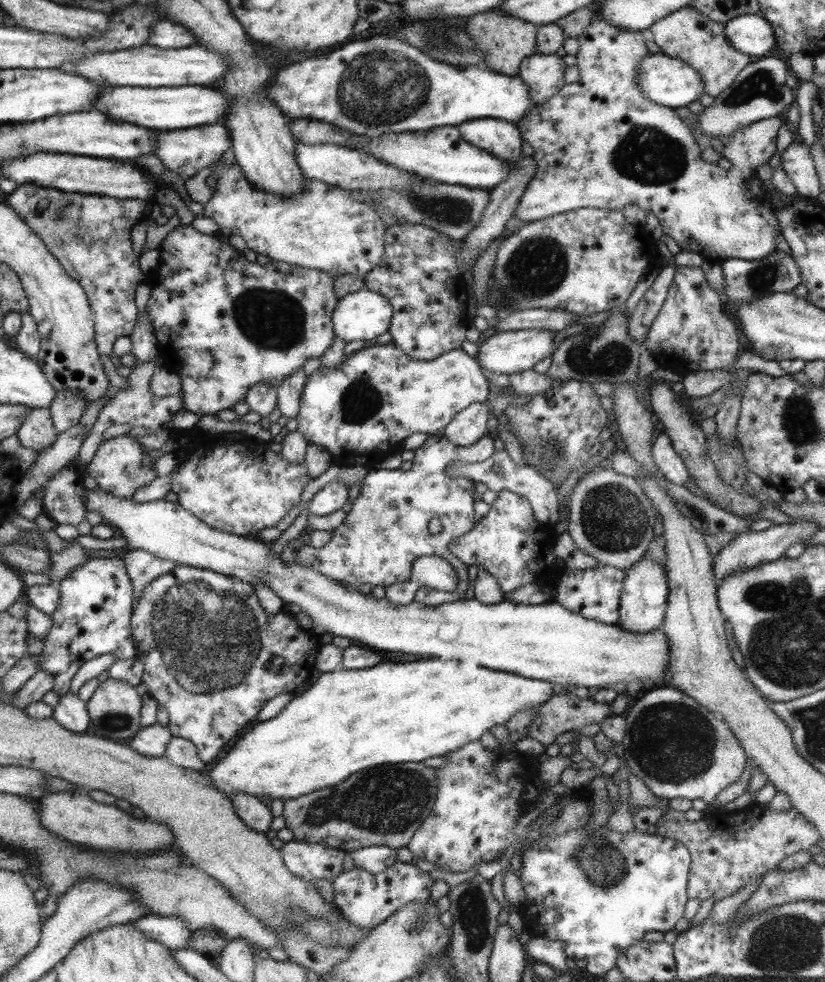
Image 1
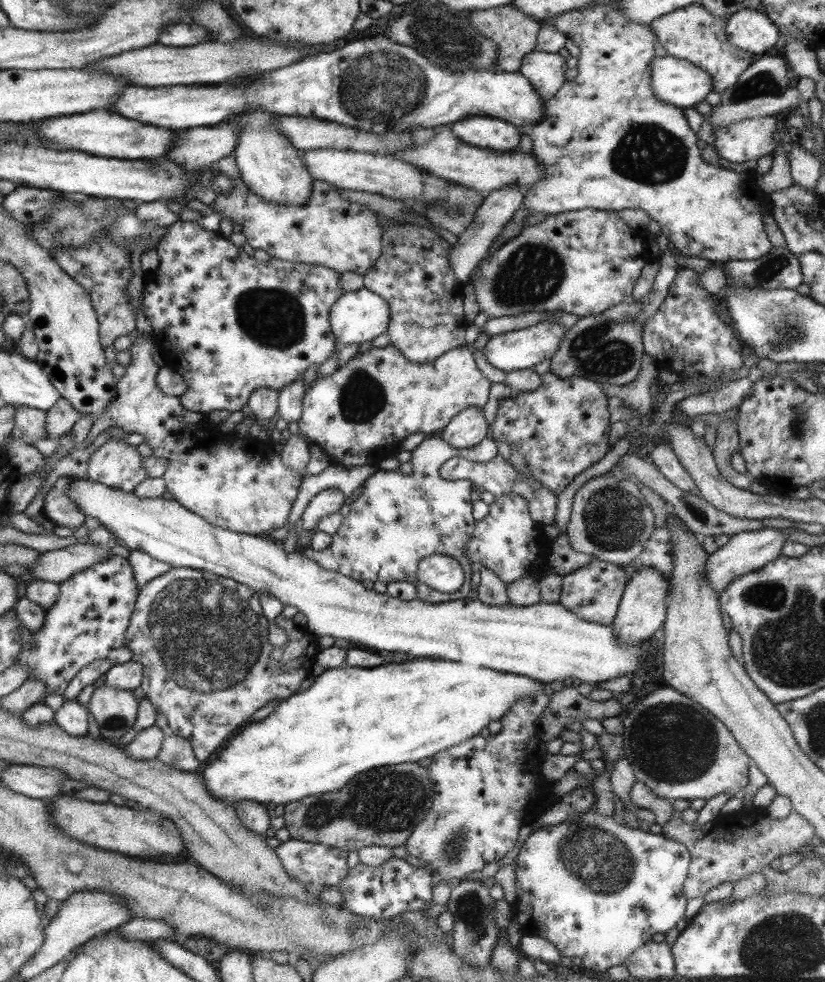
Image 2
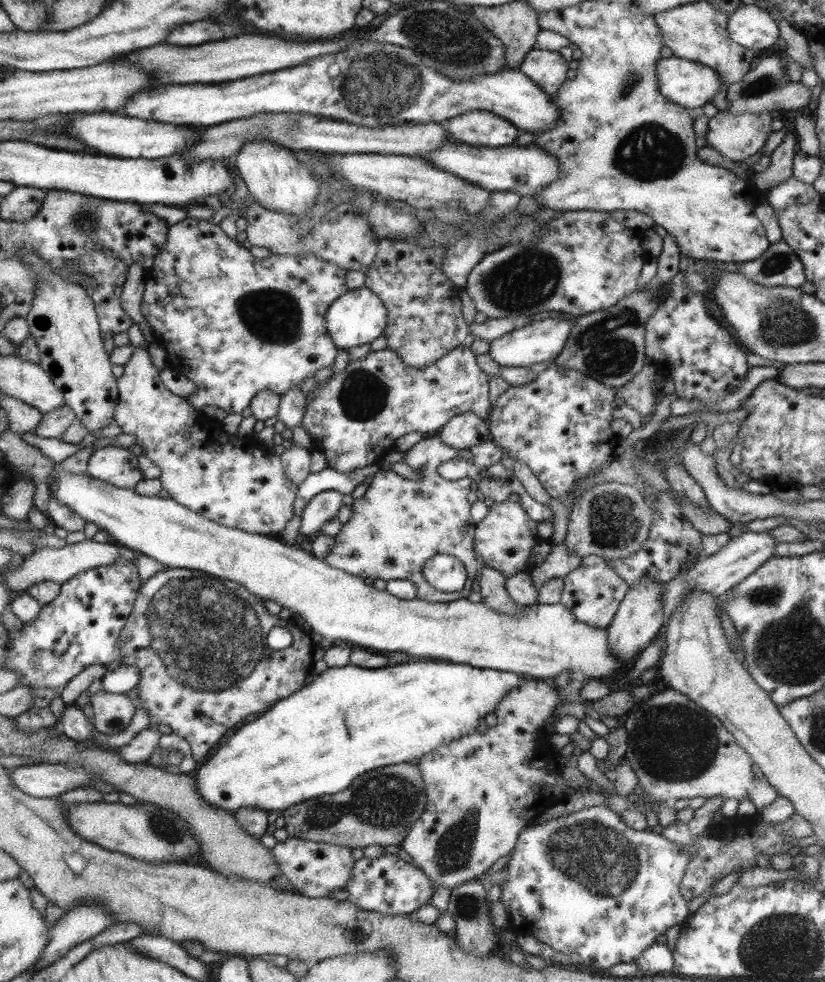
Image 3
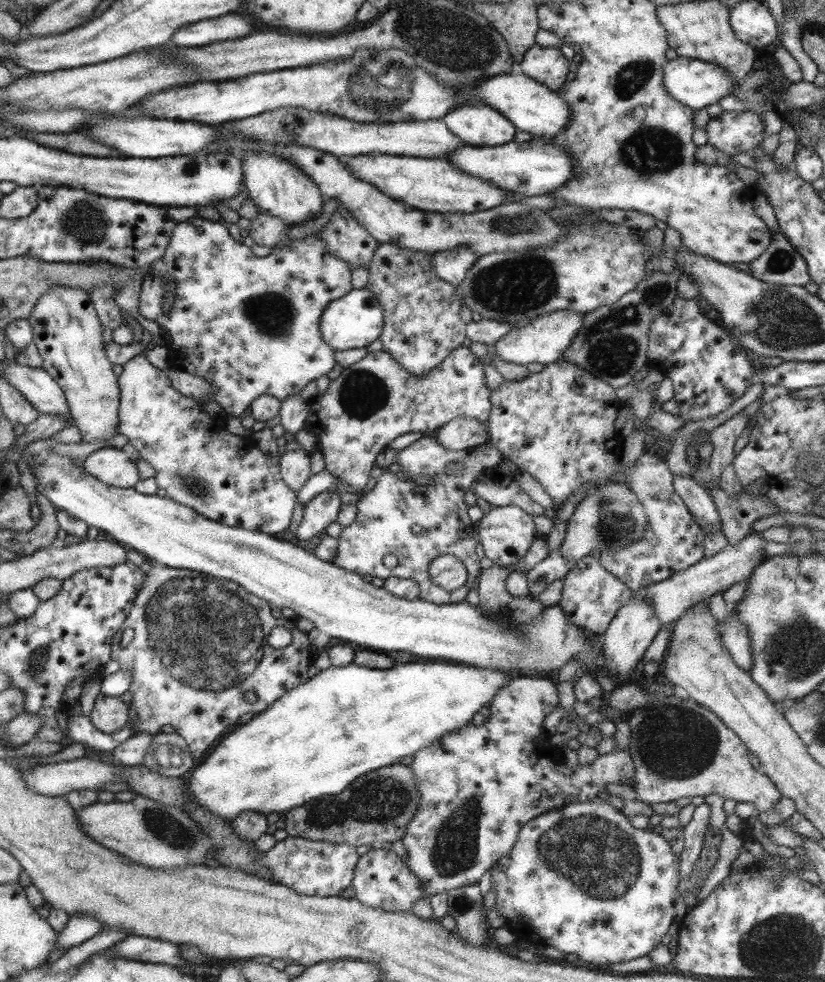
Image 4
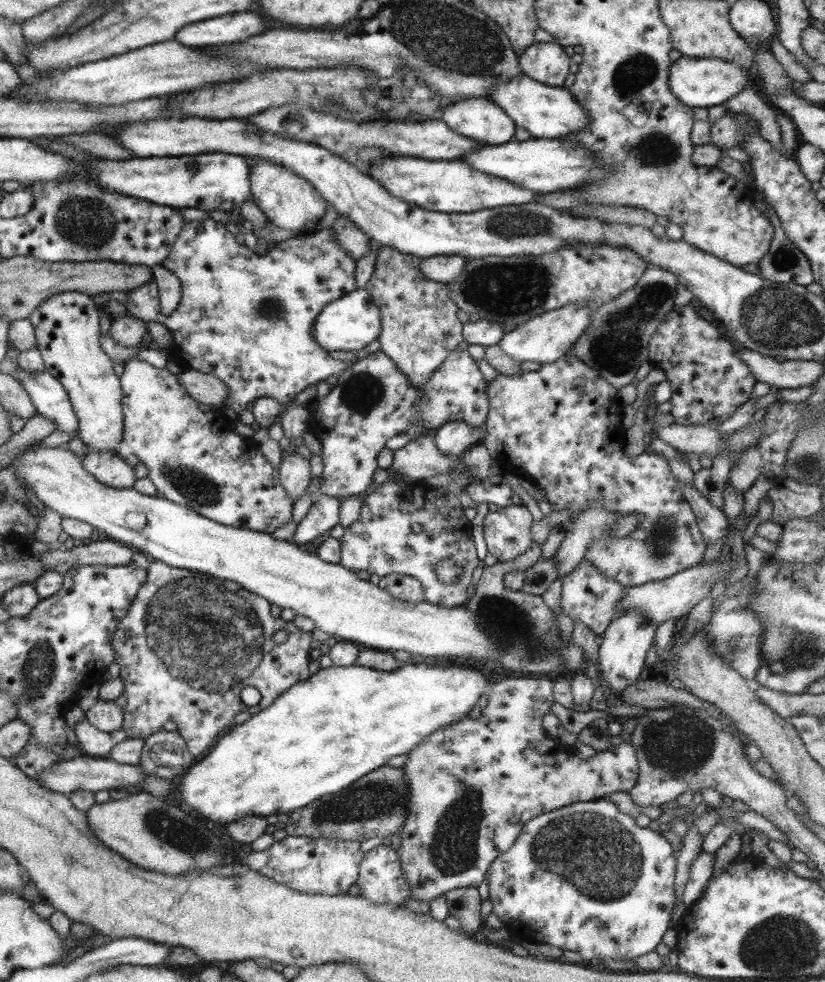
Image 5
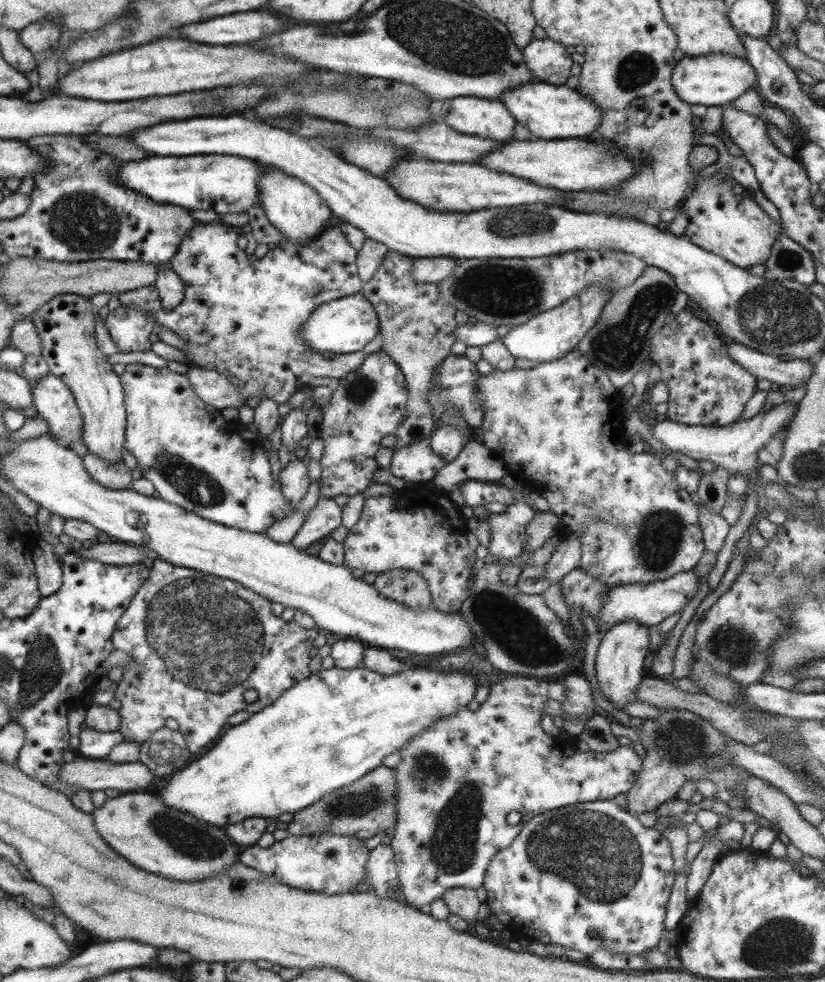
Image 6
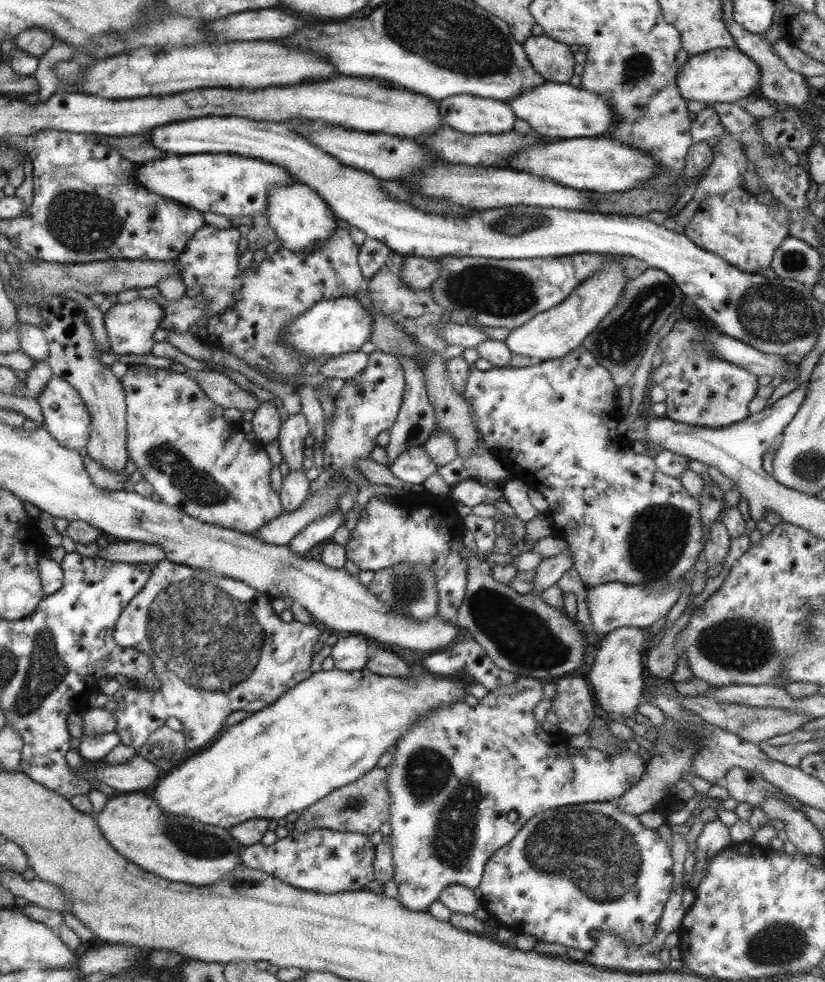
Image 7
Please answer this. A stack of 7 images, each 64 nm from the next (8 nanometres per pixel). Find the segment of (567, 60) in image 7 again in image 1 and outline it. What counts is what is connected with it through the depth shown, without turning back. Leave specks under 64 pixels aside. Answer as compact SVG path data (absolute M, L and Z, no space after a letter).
M533 54L521 60L517 76L525 82L533 106L541 106L559 94L559 90L565 86L565 68L563 58L557 54Z

